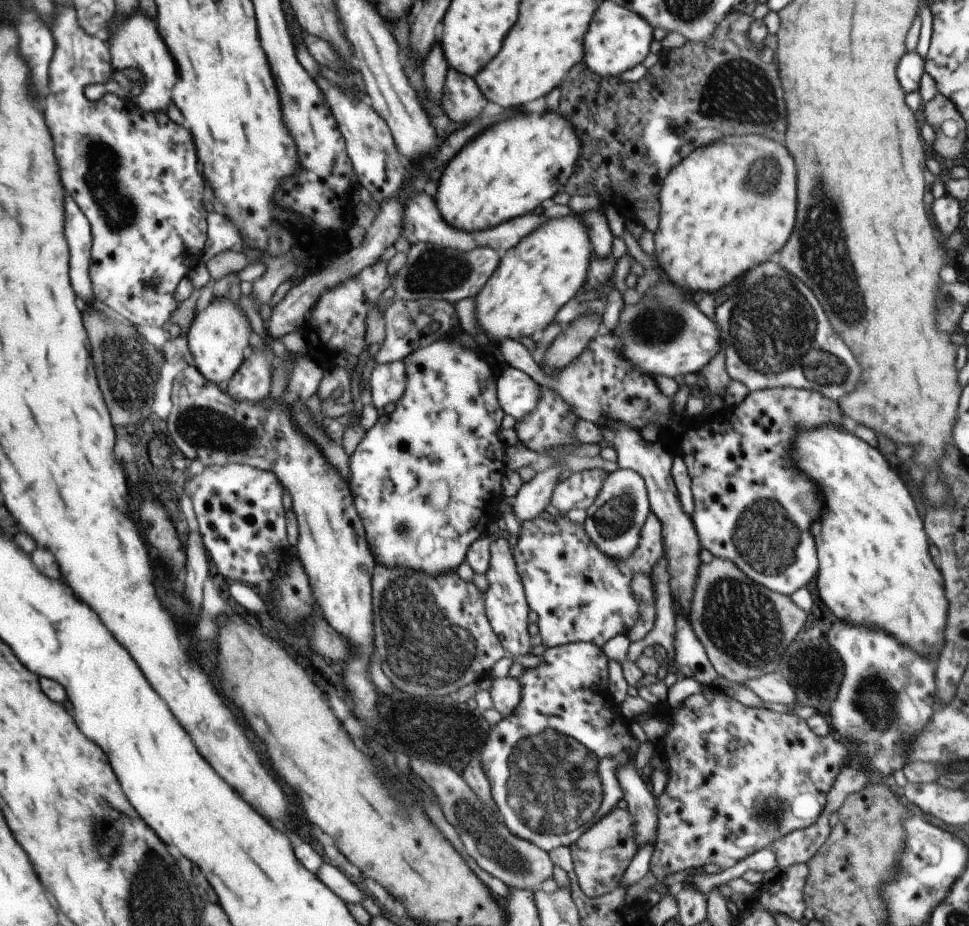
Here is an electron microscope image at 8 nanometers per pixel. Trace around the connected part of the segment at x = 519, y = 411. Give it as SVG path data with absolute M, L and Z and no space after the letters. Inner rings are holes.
M508 366L497 383L499 406L516 420L533 412L541 400L541 387L519 369Z

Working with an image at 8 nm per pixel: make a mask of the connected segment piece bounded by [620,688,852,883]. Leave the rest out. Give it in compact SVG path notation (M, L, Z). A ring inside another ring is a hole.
M703 688L702 691L688 696L679 706L672 709L665 703L660 703L658 708L651 708L650 704L638 695L635 697L626 695L624 701L620 702L620 709L628 721L633 720L639 714L645 714L645 716L652 716L667 721L667 726L669 726L663 738L656 742L658 754L667 762L668 779L664 786L664 792L661 792L659 796L654 798L657 816L657 838L655 839L653 852L648 864L648 870L653 874L656 882L660 883L669 874L691 868L701 868L705 864L715 864L715 866L719 866L721 869L729 869L730 866L742 861L743 858L750 857L754 852L767 849L775 841L778 841L779 838L786 837L787 834L793 833L794 830L814 825L826 806L827 796L833 788L838 774L845 766L852 763L849 761L849 752L845 748L845 744L843 745L841 741L834 740L830 734L827 736L813 734L809 730L806 721L799 718L799 716L789 713L776 713L763 707L747 707L713 688Z

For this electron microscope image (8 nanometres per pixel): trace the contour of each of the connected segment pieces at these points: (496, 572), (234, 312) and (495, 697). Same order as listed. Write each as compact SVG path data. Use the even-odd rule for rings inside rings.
M506 535L493 537L490 540L488 567L484 575L487 579L487 589L484 591L486 594L486 618L501 640L505 653L514 659L529 654L531 647L529 644L531 631L527 623L529 609Z
M212 298L209 304L198 312L192 320L188 332L190 352L194 357L194 364L201 371L201 374L217 384L227 382L233 378L237 368L245 360L245 350L251 340L251 324L247 316L227 298Z
M505 678L493 679L488 689L492 708L506 717L514 712L519 701L522 700L522 685L518 679Z

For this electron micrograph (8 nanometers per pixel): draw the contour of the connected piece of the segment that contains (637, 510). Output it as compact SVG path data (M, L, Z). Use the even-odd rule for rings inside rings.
M617 467L607 473L603 480L599 494L593 500L593 504L585 509L586 516L583 521L583 530L590 536L591 542L598 544L603 554L615 558L615 562L621 562L635 550L640 530L650 513L648 498L644 480L635 470Z

